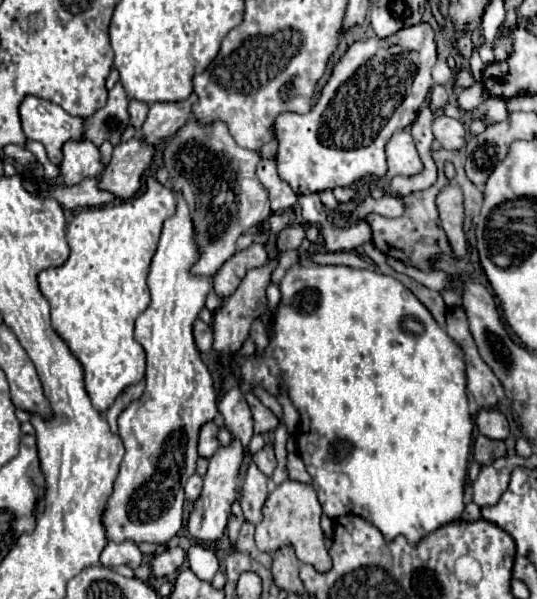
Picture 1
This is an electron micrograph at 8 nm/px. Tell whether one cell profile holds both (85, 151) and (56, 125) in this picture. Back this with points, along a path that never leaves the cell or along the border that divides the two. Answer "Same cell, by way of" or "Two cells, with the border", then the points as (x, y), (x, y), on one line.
Two cells, with the border (59, 166), (63, 159), (63, 146), (67, 142), (70, 142), (71, 140), (80, 140)

